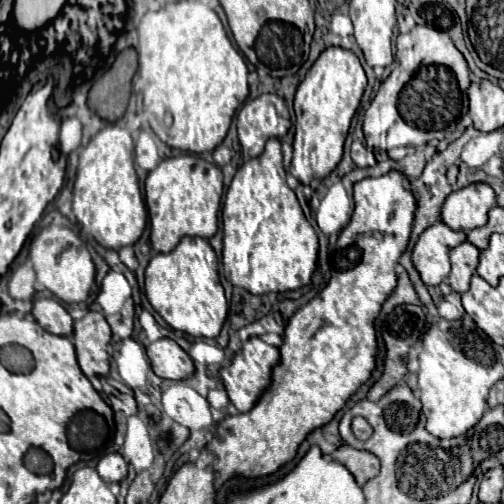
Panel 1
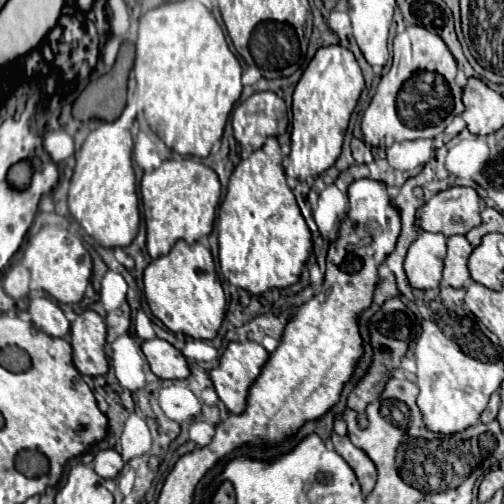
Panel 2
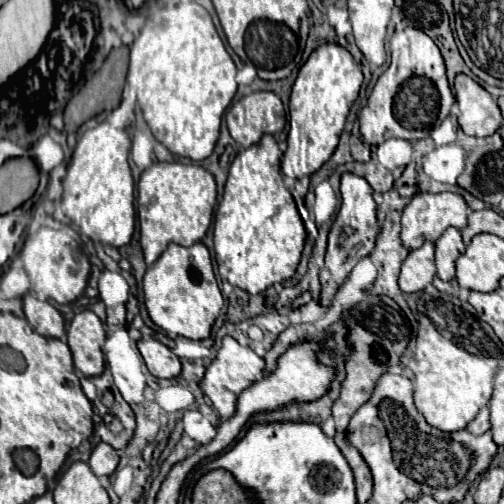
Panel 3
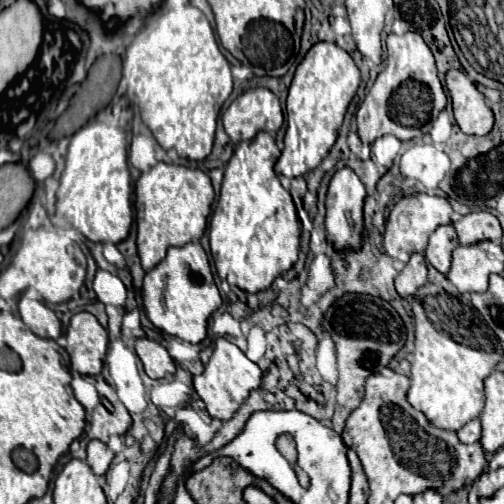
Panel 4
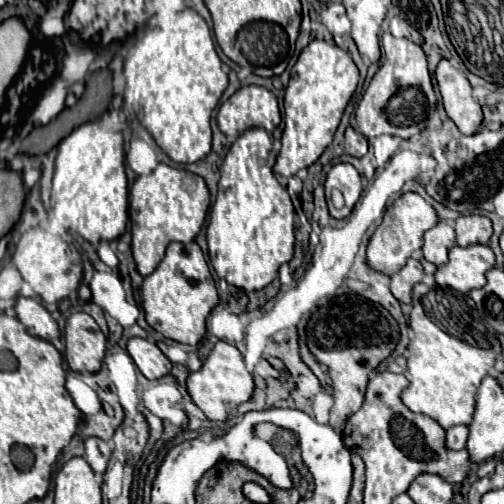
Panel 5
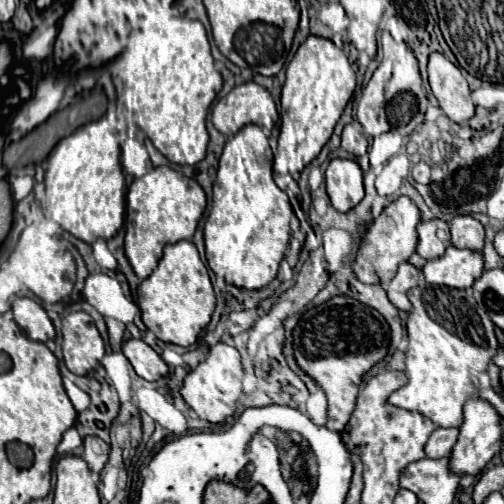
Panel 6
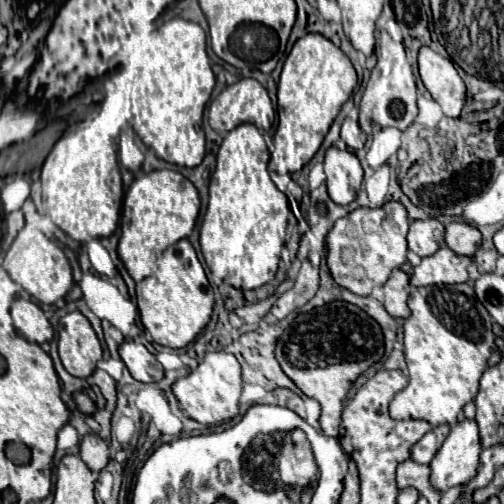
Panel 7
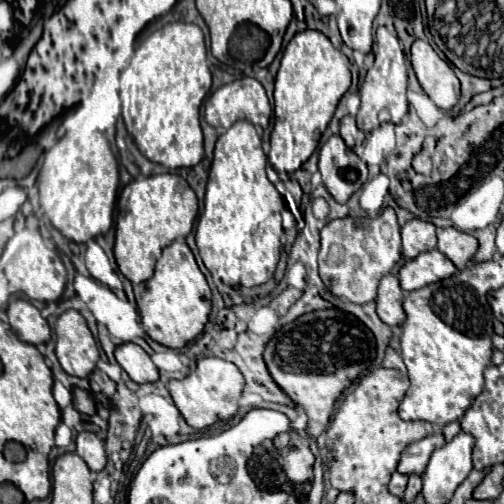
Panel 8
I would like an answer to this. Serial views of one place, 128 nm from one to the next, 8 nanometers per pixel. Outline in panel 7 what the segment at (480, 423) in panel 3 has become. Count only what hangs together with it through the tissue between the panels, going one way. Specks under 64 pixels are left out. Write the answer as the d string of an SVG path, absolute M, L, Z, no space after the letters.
M446 424L432 428L432 430L412 448L412 458L414 458L416 462L420 462L420 464L428 464L428 462L434 458L434 454L438 452L438 448L442 446L442 442L444 442L444 438L448 436L448 432L450 432L450 426L446 426Z

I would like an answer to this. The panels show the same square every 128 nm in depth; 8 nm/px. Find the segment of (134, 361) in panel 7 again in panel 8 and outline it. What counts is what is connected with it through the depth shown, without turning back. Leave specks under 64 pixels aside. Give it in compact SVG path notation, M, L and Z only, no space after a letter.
M128 342L128 344L118 346L116 348L116 360L126 370L126 374L138 384L158 380L158 368L154 366L150 356L138 344Z

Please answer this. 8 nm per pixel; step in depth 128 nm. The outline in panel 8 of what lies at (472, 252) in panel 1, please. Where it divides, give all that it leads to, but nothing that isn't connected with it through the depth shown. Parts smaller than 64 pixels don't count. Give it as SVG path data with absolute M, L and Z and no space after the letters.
M410 220L402 226L402 254L404 258L416 258L422 252L436 248L436 226L424 220Z

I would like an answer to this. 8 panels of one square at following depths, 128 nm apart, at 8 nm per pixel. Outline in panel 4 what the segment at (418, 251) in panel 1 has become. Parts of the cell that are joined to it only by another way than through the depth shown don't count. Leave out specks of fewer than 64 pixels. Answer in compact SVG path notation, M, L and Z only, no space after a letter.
M412 254L408 264L396 276L396 290L402 298L414 296L420 286L426 284L428 276L428 262L422 254Z

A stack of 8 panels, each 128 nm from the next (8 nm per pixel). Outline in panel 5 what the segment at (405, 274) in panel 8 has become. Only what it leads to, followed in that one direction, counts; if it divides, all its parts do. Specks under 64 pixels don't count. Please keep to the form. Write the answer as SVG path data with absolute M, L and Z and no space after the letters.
M454 246L448 264L436 270L436 282L458 292L470 292L486 284L486 272L496 266L496 256L490 246Z

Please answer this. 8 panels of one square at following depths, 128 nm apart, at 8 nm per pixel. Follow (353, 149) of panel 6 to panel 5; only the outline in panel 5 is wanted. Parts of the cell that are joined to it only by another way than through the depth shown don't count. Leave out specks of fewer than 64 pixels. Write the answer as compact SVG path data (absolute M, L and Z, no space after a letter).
M350 126L346 129L344 138L344 150L354 157L360 158L367 154L368 152L368 141L365 137L361 136Z

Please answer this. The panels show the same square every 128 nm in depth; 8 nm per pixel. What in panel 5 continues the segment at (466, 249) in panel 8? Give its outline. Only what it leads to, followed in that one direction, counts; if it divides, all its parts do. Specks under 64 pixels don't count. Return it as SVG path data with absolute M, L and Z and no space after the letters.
M468 214L468 216L460 216L456 220L454 230L456 230L458 246L488 244L490 236L492 236L492 222L486 216Z

